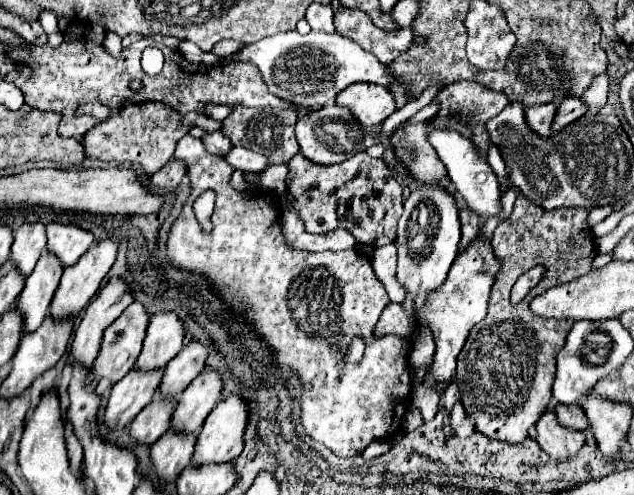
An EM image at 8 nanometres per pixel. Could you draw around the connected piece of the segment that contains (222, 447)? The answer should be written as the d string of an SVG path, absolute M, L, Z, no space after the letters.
M230 395L224 397L208 415L208 419L204 421L200 435L198 435L198 443L196 443L196 451L192 457L192 463L200 465L200 463L224 463L224 461L234 461L242 449L244 449L244 431L250 419L250 405L248 399L242 395Z

